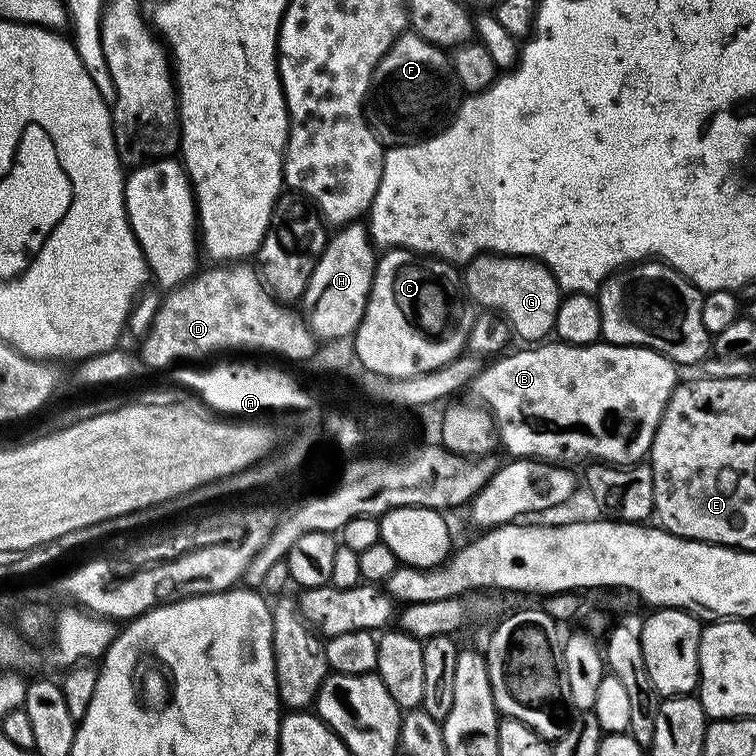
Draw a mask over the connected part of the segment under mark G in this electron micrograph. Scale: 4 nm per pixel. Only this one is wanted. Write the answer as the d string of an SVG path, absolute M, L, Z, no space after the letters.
M481 254L469 260L463 269L462 288L473 305L481 304L481 309L500 313L524 342L544 342L553 335L562 289L543 262L526 256Z

